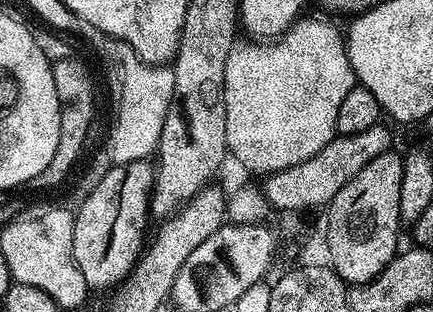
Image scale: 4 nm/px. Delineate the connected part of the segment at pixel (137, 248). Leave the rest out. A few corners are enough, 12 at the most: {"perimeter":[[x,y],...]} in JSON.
{"perimeter":[[110,165],[71,222],[86,287],[143,248],[154,167]]}

